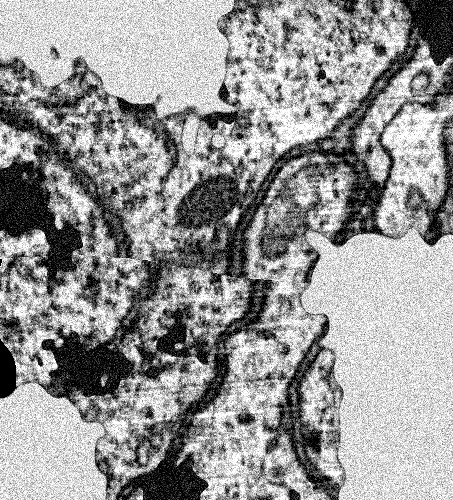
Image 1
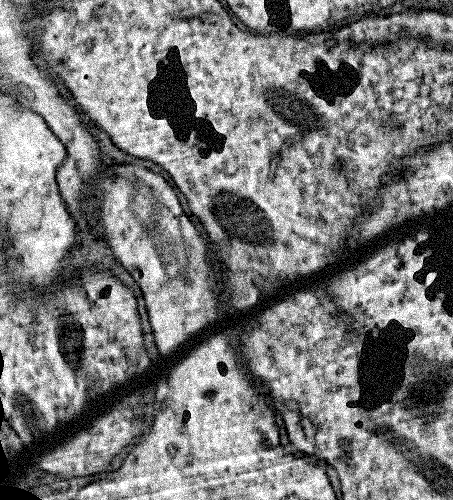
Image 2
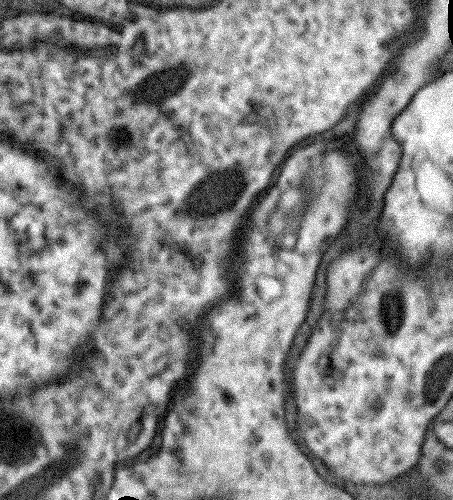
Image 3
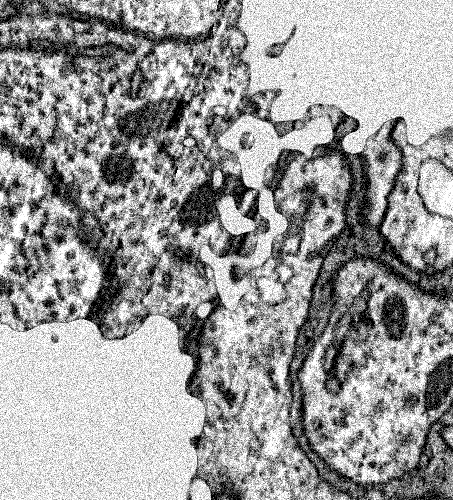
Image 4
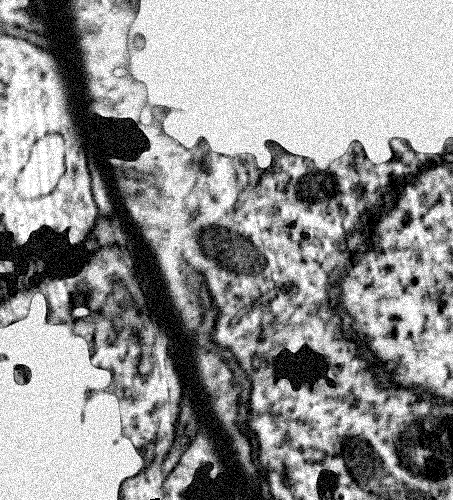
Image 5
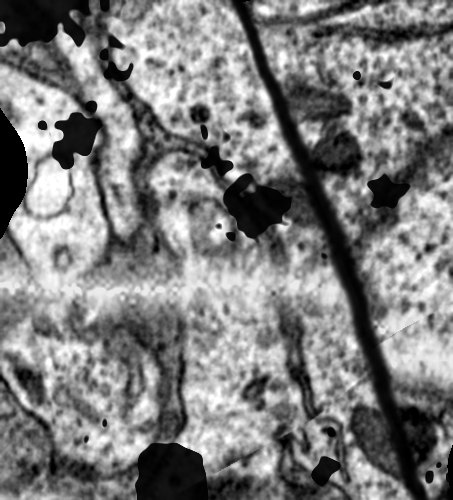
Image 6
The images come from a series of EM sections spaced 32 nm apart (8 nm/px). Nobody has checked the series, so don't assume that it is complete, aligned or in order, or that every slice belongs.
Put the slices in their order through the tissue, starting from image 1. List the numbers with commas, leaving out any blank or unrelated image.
1, 2, 3, 4, 5, 6

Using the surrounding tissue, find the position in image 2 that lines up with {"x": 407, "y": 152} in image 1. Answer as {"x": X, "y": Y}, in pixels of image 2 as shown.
{"x": 37, "y": 164}

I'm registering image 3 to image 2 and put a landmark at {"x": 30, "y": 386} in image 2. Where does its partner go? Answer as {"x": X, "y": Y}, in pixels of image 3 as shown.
{"x": 437, "y": 347}

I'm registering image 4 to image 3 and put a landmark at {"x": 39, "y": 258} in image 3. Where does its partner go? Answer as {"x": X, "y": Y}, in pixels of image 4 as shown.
{"x": 36, "y": 255}

